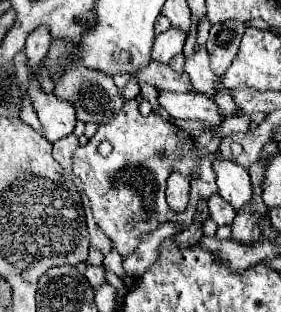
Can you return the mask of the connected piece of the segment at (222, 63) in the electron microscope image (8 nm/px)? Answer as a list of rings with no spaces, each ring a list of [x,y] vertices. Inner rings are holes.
[[[224,21],[220,25],[212,25],[210,37],[208,37],[208,55],[210,55],[210,65],[212,71],[222,77],[228,69],[228,65],[234,61],[242,35],[244,35],[246,25],[238,21]]]

